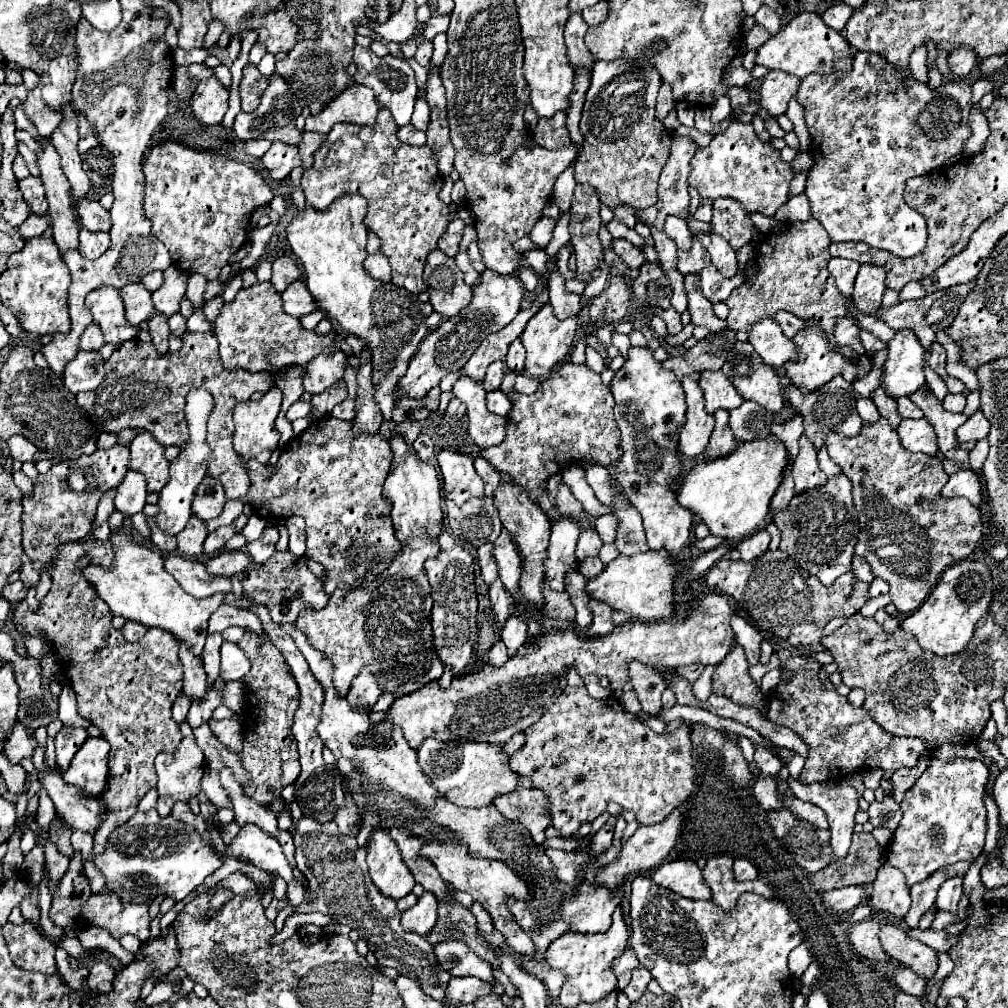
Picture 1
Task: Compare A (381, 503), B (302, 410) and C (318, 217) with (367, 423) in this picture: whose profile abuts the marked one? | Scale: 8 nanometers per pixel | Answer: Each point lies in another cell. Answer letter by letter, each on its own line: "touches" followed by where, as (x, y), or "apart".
A: touches (360, 434)
B: apart
C: touches (373, 384)

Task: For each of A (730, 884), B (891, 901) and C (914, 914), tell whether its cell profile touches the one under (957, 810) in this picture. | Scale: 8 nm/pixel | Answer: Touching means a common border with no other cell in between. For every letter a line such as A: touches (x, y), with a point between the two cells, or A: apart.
A: apart
B: touches (900, 870)
C: touches (939, 869)

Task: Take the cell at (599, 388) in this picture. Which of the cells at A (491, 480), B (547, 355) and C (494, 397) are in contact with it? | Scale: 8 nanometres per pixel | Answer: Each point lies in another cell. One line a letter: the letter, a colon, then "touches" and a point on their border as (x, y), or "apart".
A: touches (491, 464)
B: touches (550, 373)
C: touches (511, 405)

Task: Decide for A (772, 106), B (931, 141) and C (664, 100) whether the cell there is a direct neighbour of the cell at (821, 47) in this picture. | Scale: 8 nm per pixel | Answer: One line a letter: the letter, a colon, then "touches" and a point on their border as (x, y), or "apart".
A: touches (786, 73)
B: touches (833, 71)
C: apart

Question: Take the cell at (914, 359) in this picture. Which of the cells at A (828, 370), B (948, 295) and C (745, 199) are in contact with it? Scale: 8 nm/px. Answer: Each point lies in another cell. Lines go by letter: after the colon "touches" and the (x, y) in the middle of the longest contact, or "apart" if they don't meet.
A: apart
B: touches (915, 335)
C: apart

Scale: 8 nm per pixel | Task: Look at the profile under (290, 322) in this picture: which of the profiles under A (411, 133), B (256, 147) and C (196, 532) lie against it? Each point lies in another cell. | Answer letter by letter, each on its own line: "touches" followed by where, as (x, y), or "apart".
A: apart
B: apart
C: apart

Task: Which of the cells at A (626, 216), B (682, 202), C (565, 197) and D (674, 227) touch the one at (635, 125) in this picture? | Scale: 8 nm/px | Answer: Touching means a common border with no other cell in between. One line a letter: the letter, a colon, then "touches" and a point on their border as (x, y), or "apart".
A: touches (626, 204)
B: touches (658, 177)
C: touches (573, 174)
D: apart

